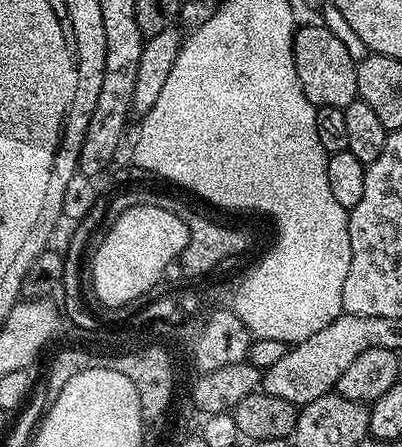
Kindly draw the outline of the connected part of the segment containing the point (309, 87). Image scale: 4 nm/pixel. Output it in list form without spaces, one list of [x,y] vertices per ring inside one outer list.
[[[304,27],[297,30],[292,42],[294,69],[298,69],[298,81],[302,85],[302,93],[317,107],[345,107],[358,97],[357,60],[352,59],[352,51],[328,27]]]

